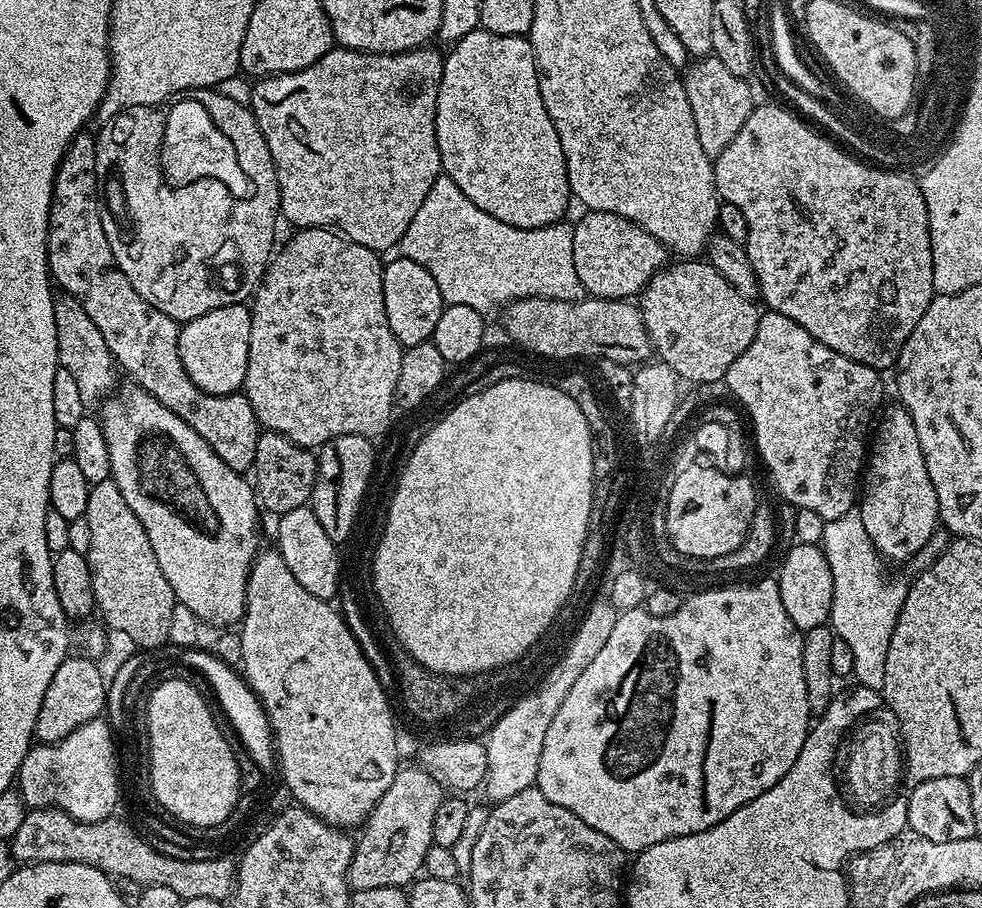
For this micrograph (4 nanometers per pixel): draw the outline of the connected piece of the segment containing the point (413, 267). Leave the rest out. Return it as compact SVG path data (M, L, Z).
M395 259L384 264L382 294L390 330L394 330L394 338L398 338L401 346L409 348L431 341L434 326L438 326L438 318L442 318L446 305L430 270L418 266L413 260Z

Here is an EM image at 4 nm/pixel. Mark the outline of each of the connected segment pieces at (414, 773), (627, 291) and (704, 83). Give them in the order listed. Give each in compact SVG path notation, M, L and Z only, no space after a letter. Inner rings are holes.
M414 766L414 768L401 767L396 773L394 782L390 782L390 790L386 790L386 794L382 794L382 798L378 798L374 810L362 825L364 833L361 834L360 840L358 836L355 841L352 849L352 861L348 867L349 885L358 892L378 890L382 886L404 888L411 885L424 867L427 851L433 846L434 814L445 798L445 789L420 766Z
M591 210L583 214L580 221L572 224L574 270L578 270L581 289L597 300L623 300L643 292L654 273L665 267L669 249L646 230L618 214Z
M711 54L697 59L683 73L682 79L690 110L698 126L698 142L702 142L702 150L706 150L706 154L714 158L722 150L726 150L726 146L730 146L734 134L742 130L742 122L750 118L754 107L752 88L745 77L730 74L724 63Z

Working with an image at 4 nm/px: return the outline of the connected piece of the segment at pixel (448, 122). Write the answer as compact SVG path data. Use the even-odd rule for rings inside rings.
M473 30L461 40L451 45L452 53L444 56L442 82L438 90L438 106L436 107L436 137L438 138L438 154L443 175L454 178L458 190L478 206L478 210L486 210L498 222L506 222L519 228L541 228L547 224L555 224L565 219L564 211L568 208L568 200L572 196L572 187L568 181L566 158L562 150L562 142L558 138L558 130L554 130L554 122L542 102L540 93L540 71L536 69L536 55L532 49L531 39L524 36L503 36L483 30Z

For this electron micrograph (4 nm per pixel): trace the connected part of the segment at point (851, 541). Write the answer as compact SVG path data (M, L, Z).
M853 510L842 514L842 518L827 521L822 547L834 578L830 627L854 653L852 676L855 683L861 688L883 689L886 650L890 650L890 638L904 605L909 581L888 576L885 561L873 546L870 534L866 534L859 511Z

